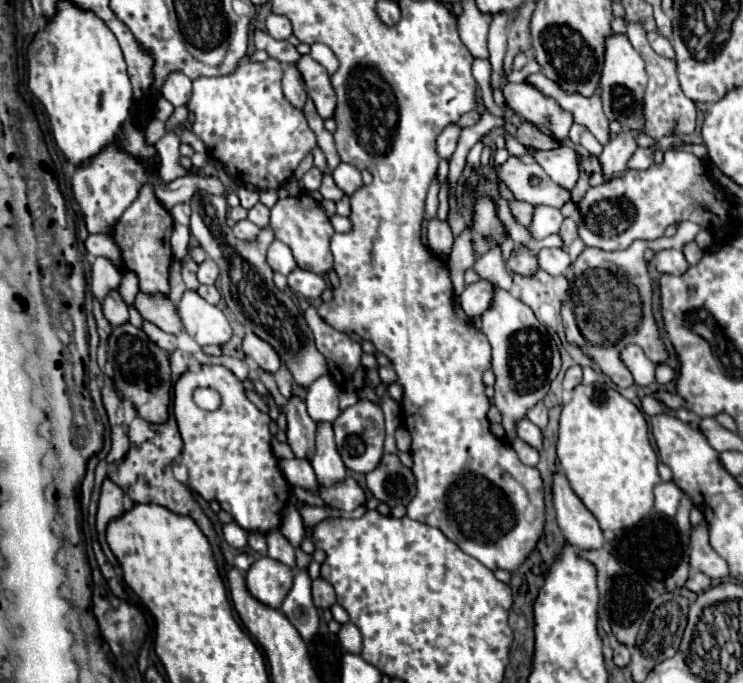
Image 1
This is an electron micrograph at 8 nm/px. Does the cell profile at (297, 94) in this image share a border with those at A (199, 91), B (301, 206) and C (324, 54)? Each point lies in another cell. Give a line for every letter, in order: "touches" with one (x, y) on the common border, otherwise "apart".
A: touches (283, 91)
B: apart
C: apart

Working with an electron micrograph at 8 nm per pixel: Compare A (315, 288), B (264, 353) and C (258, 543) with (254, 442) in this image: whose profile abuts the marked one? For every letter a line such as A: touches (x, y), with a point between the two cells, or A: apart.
A: apart
B: apart
C: touches (257, 531)

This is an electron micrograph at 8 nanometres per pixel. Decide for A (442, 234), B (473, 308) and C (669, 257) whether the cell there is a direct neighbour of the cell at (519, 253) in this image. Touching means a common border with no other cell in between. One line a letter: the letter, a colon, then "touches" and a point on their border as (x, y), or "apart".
A: apart
B: apart
C: apart

